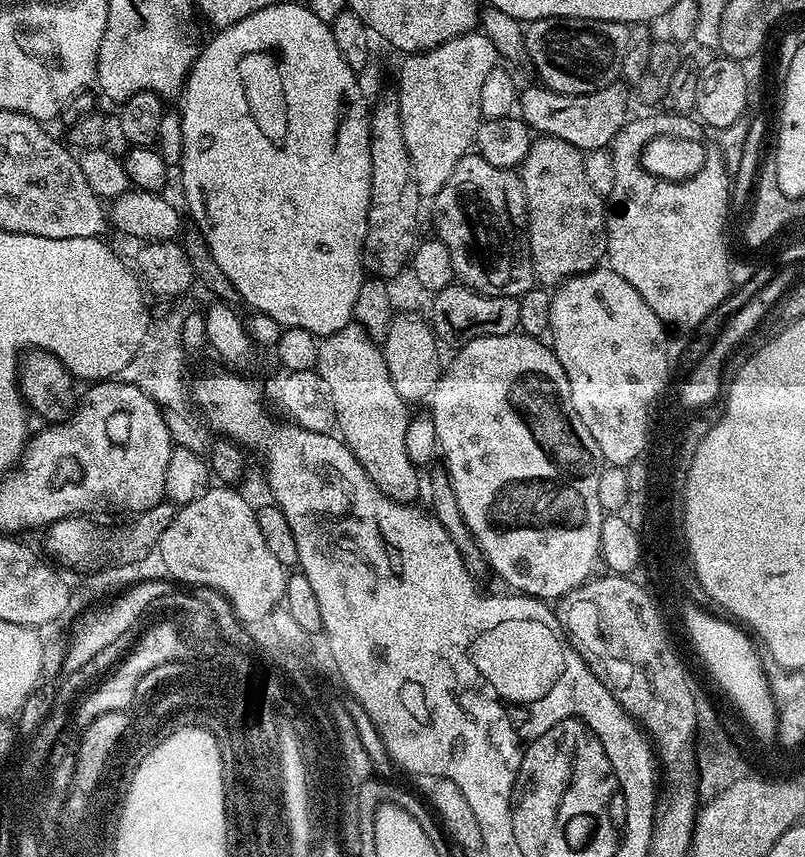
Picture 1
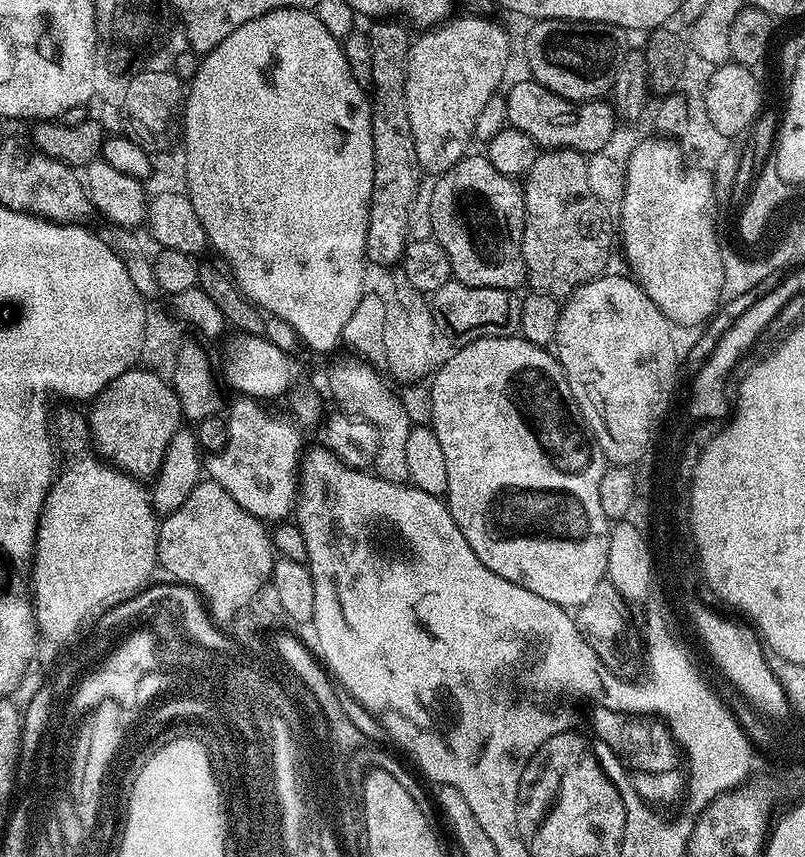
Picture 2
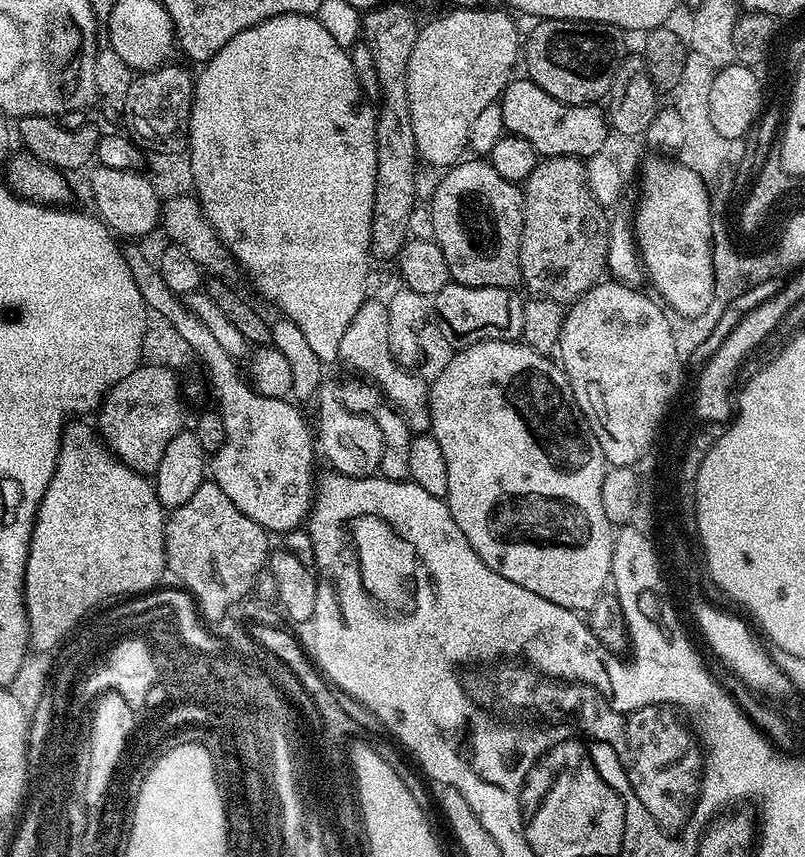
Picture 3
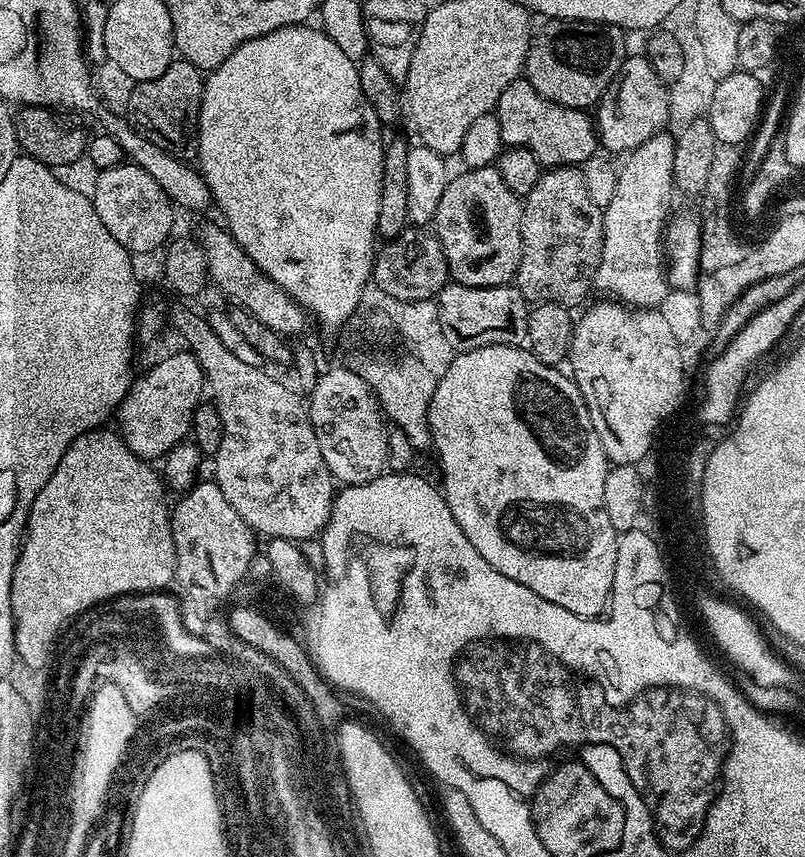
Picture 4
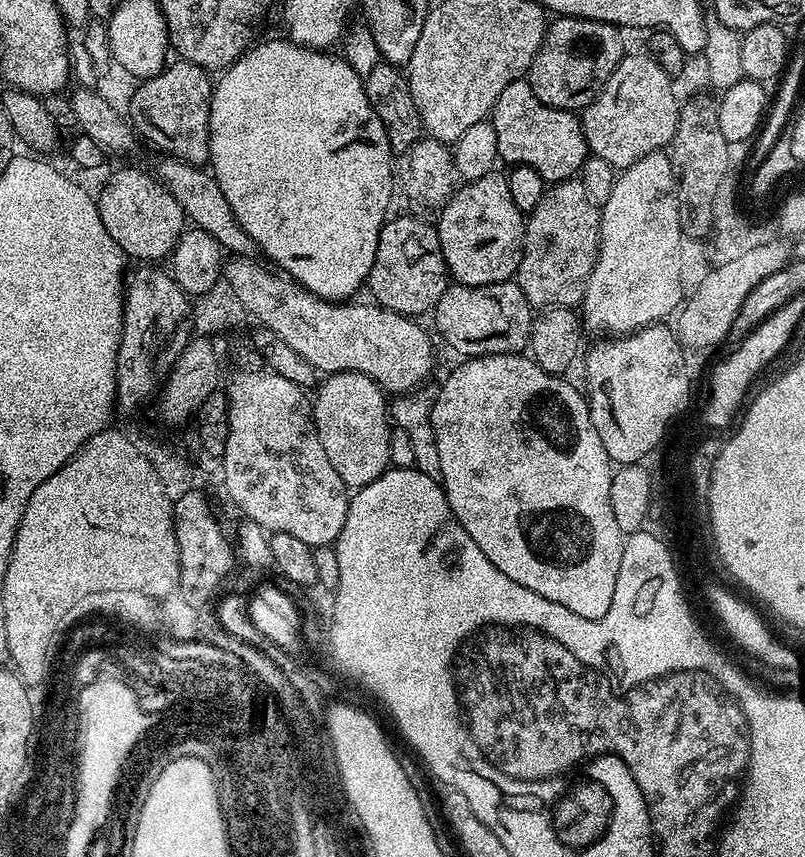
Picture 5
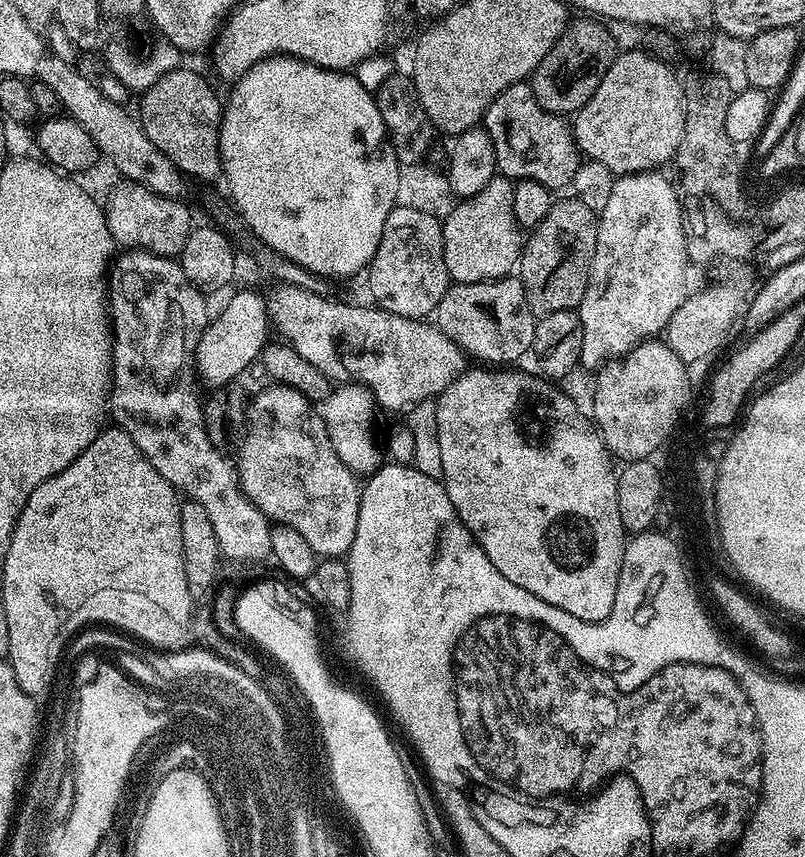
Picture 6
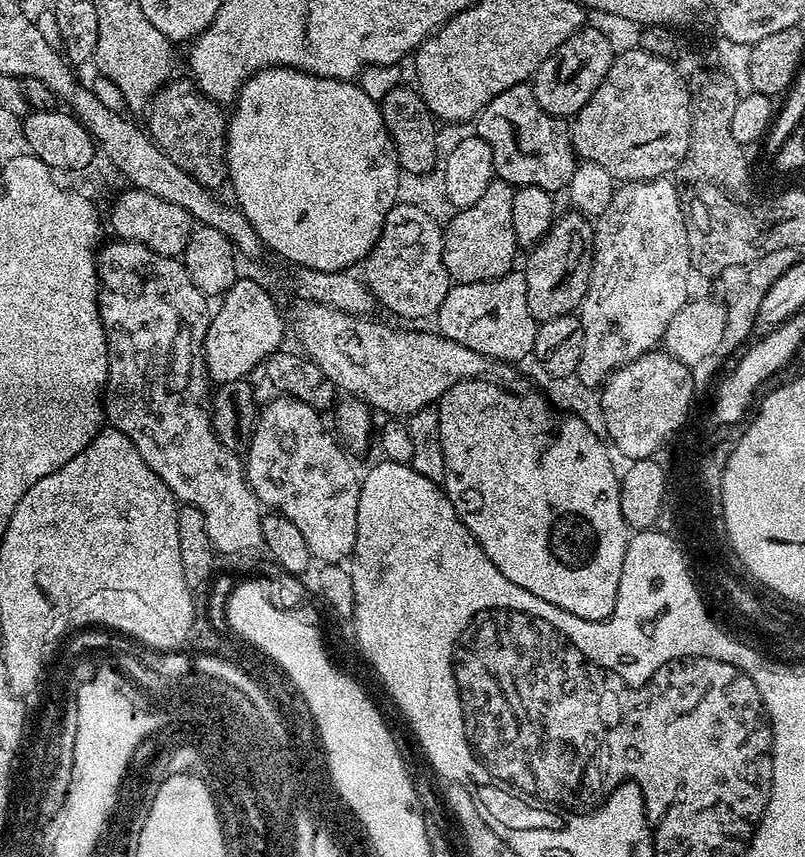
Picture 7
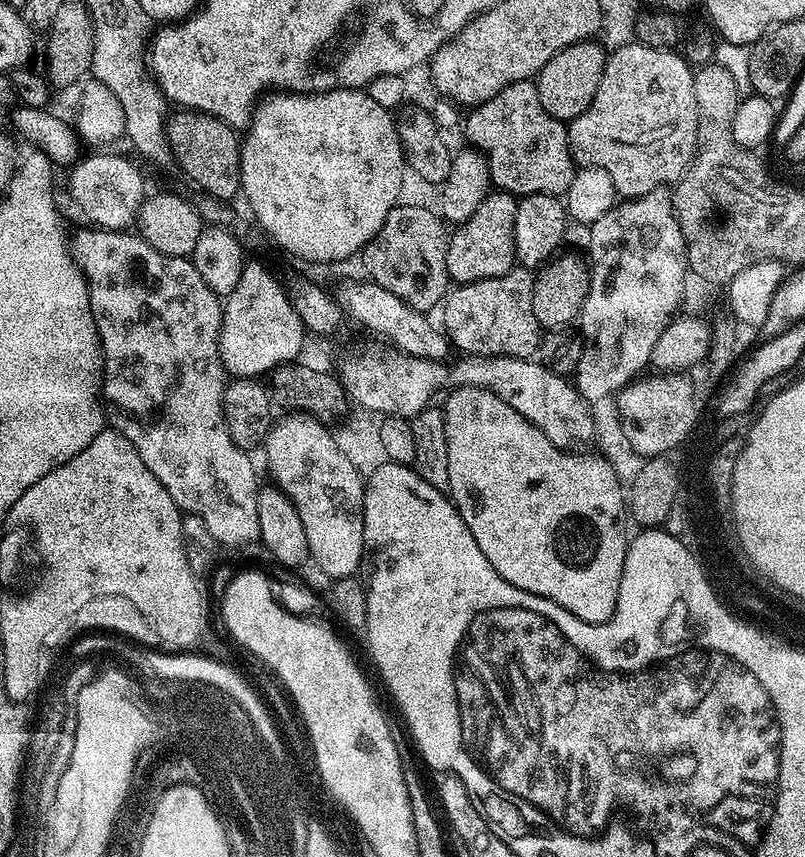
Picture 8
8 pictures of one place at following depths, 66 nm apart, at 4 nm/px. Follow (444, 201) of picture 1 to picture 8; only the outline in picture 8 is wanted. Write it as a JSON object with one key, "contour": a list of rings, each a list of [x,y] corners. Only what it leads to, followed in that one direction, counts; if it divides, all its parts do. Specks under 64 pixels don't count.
{"contour":[[[489,191],[488,196],[482,202],[482,206],[478,206],[478,210],[474,210],[474,214],[470,214],[470,218],[451,233],[448,241],[448,253],[446,254],[446,270],[449,281],[456,284],[469,284],[486,278],[498,278],[502,274],[512,271],[516,264],[516,251],[514,250],[516,202],[517,197],[513,196],[511,192]]]}

